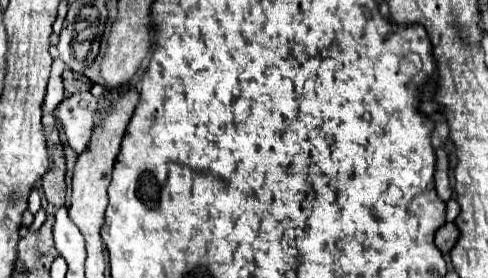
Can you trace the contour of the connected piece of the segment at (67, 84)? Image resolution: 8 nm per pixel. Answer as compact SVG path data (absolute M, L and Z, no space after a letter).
M65 70L62 74L62 80L64 80L65 96L70 97L74 92L78 90L90 90L92 82L88 78L84 78L82 74L78 74L71 70Z

